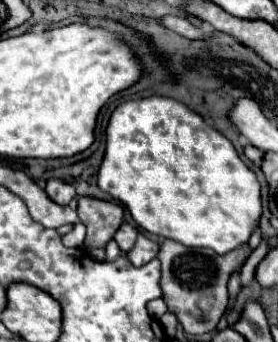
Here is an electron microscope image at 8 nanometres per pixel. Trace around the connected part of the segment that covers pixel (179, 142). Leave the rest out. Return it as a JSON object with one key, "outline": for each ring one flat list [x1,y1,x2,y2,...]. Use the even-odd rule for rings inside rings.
{"outline":[[153,95,153,97,143,97,143,99,131,99,131,101,125,101,125,103,117,105,117,109,111,113,107,129,105,129,105,137,107,137,107,143,105,143,105,155,103,155,99,173,97,173,97,185,99,185,101,191,105,191,111,197,119,199,129,209,133,221,139,227,143,227,149,233,163,235,167,239,183,243,187,247,209,247,209,249,215,249,215,253,219,253,219,255,221,253,229,253,235,247,239,247,239,245,249,241,249,235,251,235,251,231,255,229,255,225,259,223,259,217,261,217,261,187,259,187,259,181,257,181,255,173,241,161,241,157,237,155,237,151,231,145,231,141,225,135,221,135,217,129,207,125,197,113,193,113,183,103,179,103,175,99,169,99,169,97]]}

